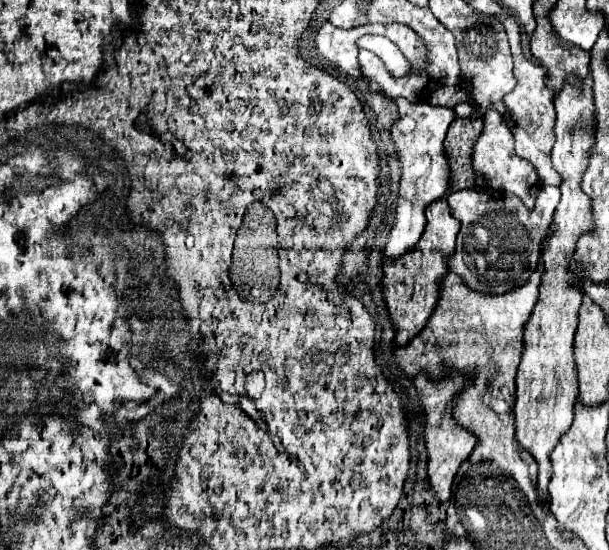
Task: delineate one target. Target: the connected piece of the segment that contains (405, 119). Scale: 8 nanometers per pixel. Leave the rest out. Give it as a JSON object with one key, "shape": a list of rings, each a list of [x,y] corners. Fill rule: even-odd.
{"shape":[[[398,97],[398,111],[400,117],[392,125],[392,143],[398,155],[402,175],[398,187],[398,201],[394,209],[394,223],[390,227],[390,233],[386,235],[386,245],[380,251],[384,259],[402,257],[402,253],[410,253],[410,249],[414,249],[426,225],[424,209],[448,193],[450,169],[446,165],[442,141],[450,123],[456,117],[452,109],[432,107],[428,103],[412,103],[402,97]]]}

